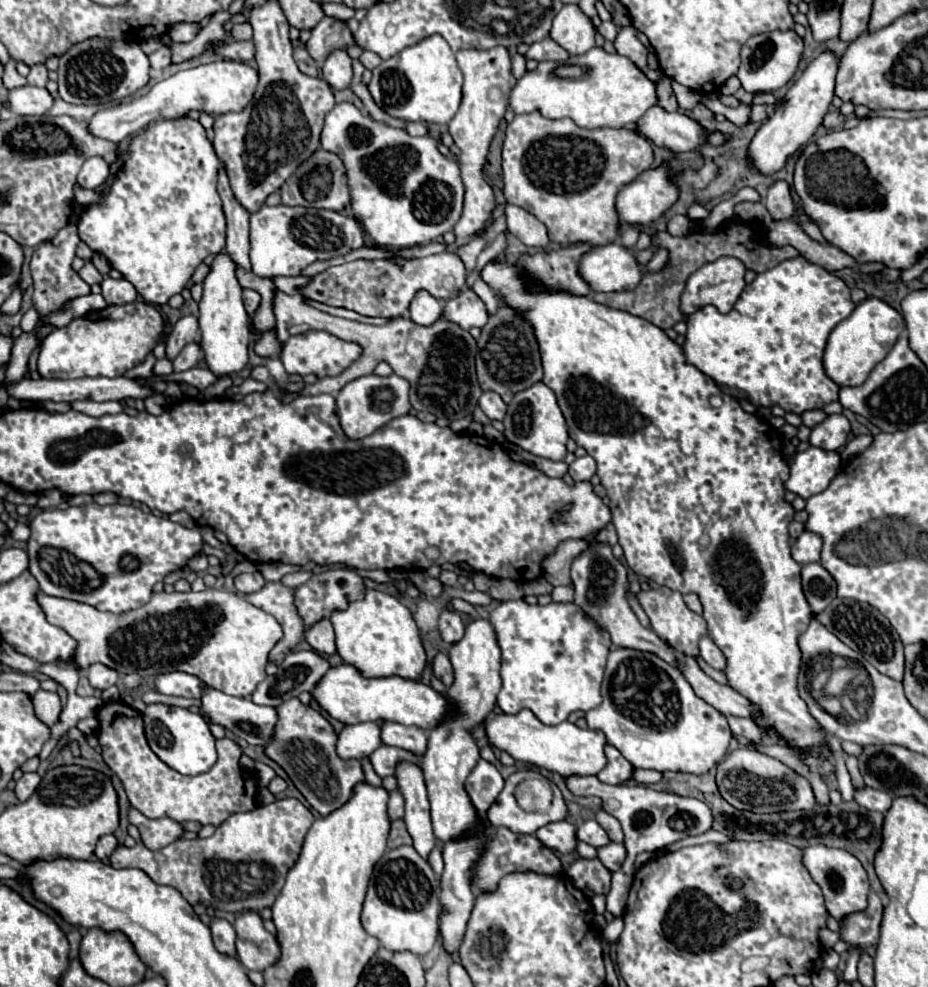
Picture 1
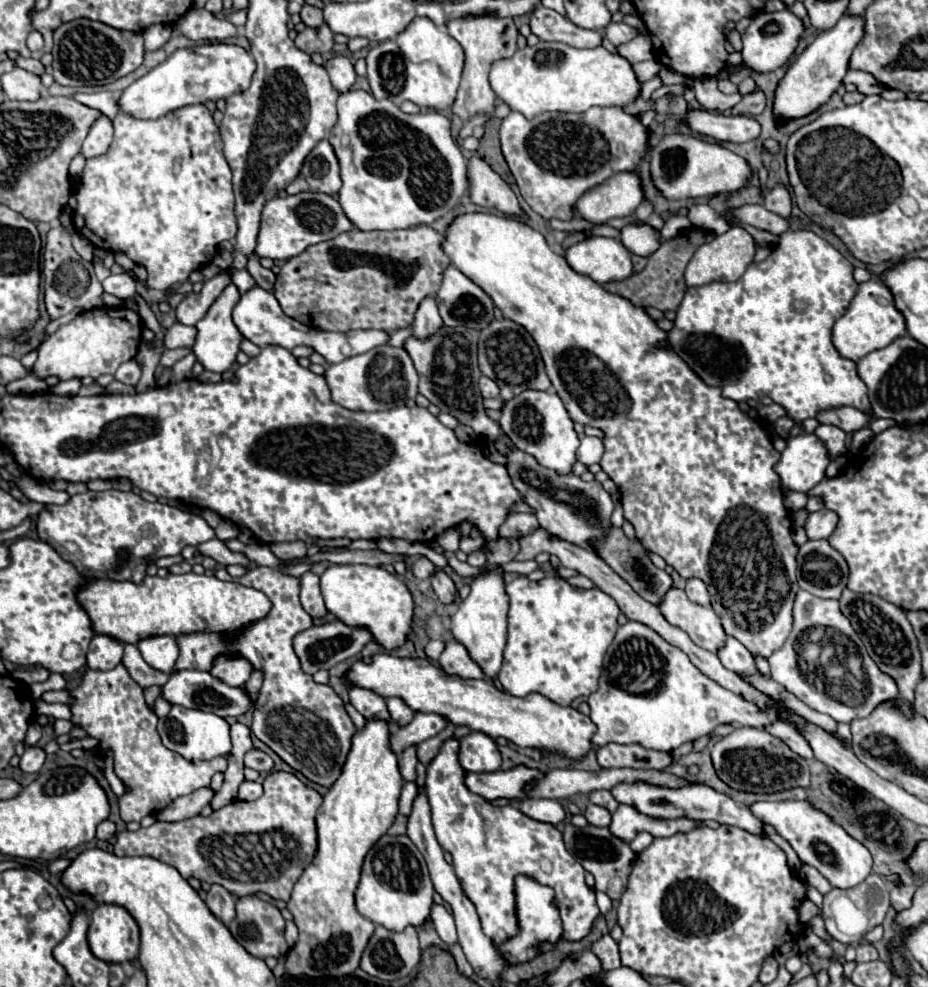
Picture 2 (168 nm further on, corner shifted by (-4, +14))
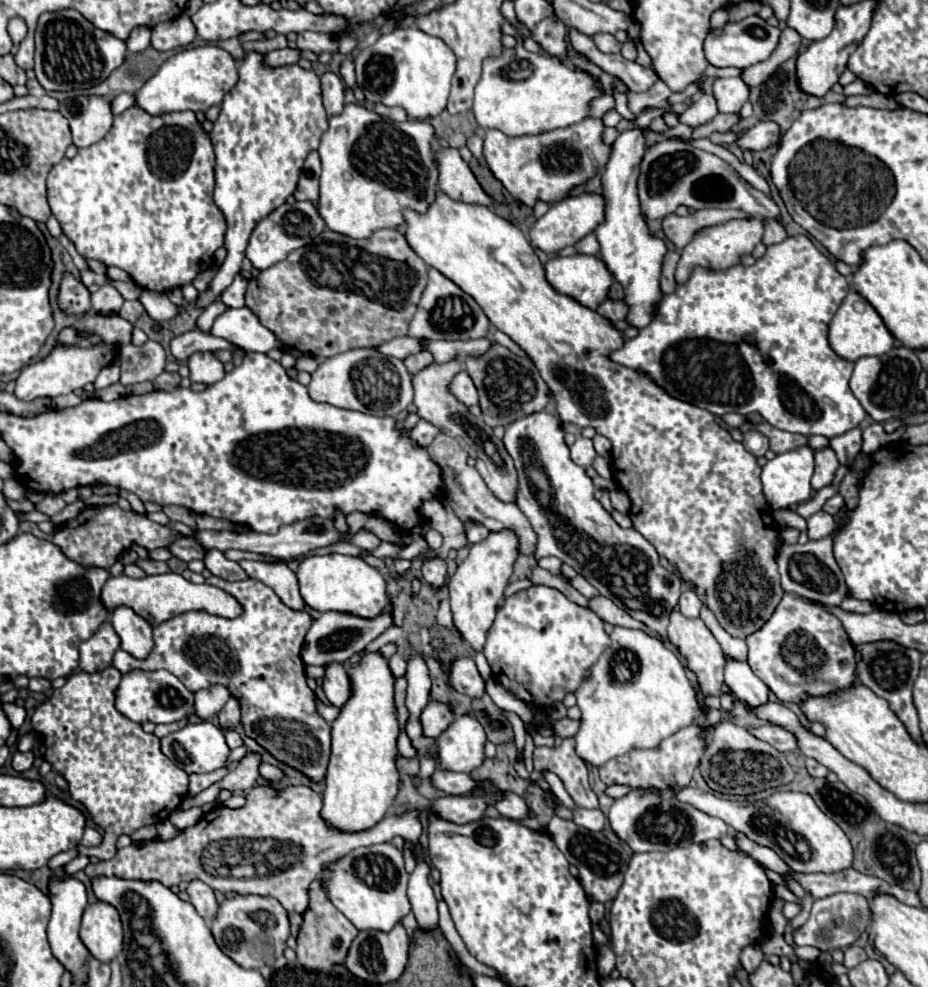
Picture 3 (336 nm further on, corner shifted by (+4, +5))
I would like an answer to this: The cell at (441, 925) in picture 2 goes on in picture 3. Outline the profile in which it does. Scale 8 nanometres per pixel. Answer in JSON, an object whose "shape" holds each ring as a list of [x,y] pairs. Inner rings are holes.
{"shape":[[[424,861],[418,863],[410,875],[408,885],[408,899],[412,903],[412,911],[424,933],[430,933],[430,929],[438,929],[438,901],[428,883],[428,873],[430,867]]]}

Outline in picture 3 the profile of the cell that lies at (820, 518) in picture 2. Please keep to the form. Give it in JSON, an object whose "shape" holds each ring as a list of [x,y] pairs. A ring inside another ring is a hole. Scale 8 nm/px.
{"shape":[[[818,511],[808,519],[808,539],[810,541],[828,537],[834,529],[836,529],[836,519],[824,511]]]}

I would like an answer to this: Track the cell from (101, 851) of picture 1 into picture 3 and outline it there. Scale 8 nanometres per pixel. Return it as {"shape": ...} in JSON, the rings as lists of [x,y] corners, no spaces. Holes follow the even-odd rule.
{"shape":[[[86,829],[80,845],[84,845],[84,847],[98,847],[100,843],[102,843],[102,833],[96,831],[96,829]]]}

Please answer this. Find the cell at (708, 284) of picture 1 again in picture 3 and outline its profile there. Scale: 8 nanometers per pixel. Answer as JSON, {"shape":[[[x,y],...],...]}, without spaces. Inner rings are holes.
{"shape":[[[736,219],[736,221],[728,221],[724,225],[716,225],[716,227],[706,227],[702,231],[698,231],[694,235],[694,239],[680,251],[680,261],[676,267],[676,283],[684,285],[690,279],[690,273],[696,267],[704,267],[710,271],[722,271],[722,269],[730,269],[734,265],[738,265],[742,261],[744,255],[750,255],[752,249],[760,243],[764,233],[762,221],[760,219]]]}

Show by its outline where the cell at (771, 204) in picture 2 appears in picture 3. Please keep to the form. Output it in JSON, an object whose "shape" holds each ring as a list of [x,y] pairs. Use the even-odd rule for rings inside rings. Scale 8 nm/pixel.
{"shape":[[[762,217],[762,223],[764,223],[764,237],[762,237],[762,243],[764,245],[782,243],[788,237],[786,231],[784,231],[784,227],[778,221],[770,221],[770,219]]]}

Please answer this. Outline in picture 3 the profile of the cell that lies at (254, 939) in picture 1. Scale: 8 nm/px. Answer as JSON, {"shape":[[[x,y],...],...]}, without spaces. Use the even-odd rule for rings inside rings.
{"shape":[[[236,895],[226,899],[218,907],[218,917],[212,923],[212,933],[218,947],[246,969],[260,969],[262,965],[272,965],[272,961],[282,955],[286,939],[290,937],[288,913],[272,897],[258,895]]]}

